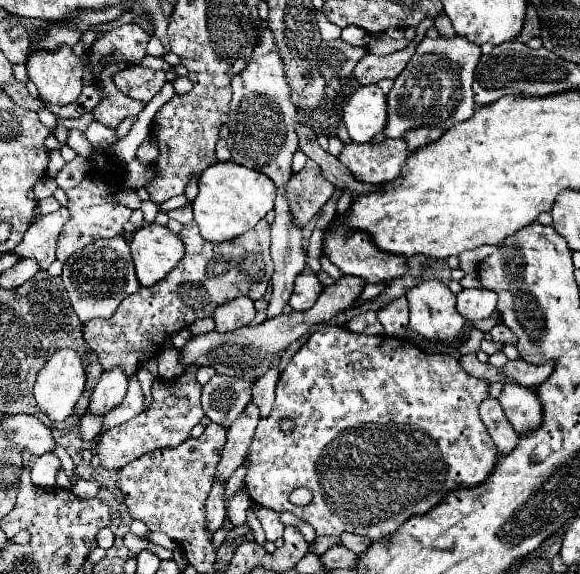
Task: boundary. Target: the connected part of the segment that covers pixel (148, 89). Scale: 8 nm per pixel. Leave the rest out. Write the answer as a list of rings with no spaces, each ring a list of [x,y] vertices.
[[[128,66],[114,76],[114,84],[130,98],[148,104],[164,86],[166,72],[150,70],[144,66]]]

